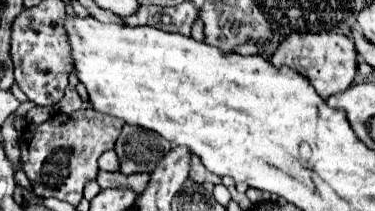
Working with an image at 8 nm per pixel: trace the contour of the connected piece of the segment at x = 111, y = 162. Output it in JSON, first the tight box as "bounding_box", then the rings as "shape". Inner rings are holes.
{"bounding_box":[98,151,120,171],"shape":[[[108,151],[108,155],[102,155],[102,157],[98,159],[98,165],[100,165],[102,171],[118,171],[118,169],[120,169],[118,157],[116,157],[114,151]]]}

